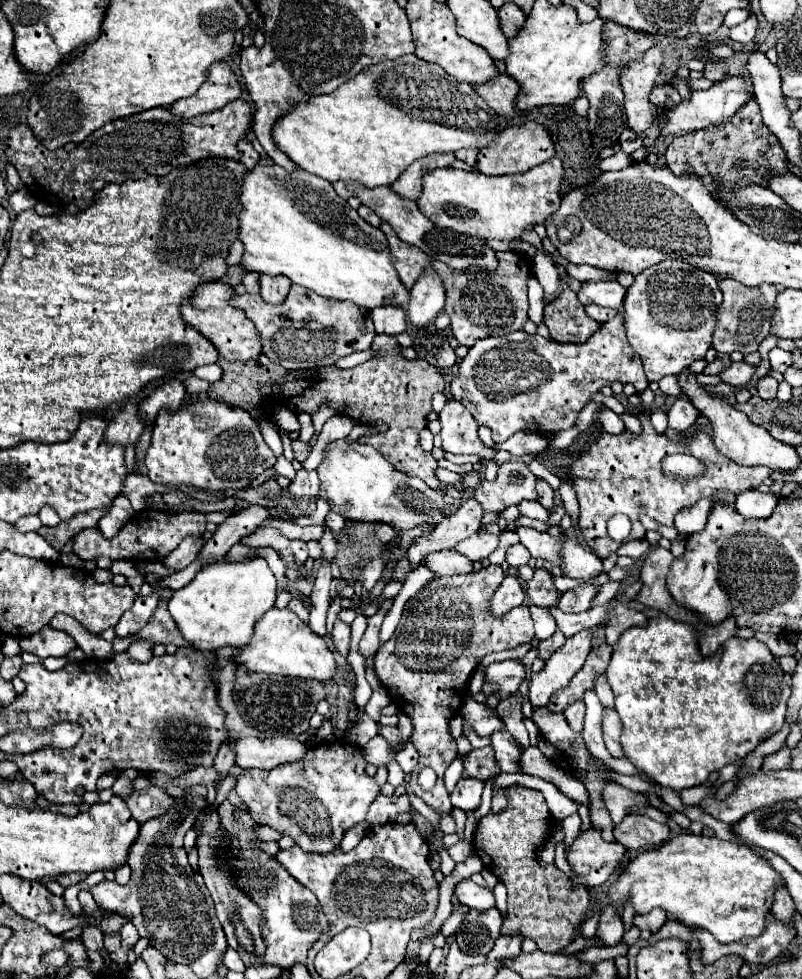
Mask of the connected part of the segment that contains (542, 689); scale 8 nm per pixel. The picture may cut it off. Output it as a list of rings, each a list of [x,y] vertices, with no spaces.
[[[580,631],[546,661],[544,669],[530,677],[528,685],[528,701],[534,709],[546,707],[550,697],[568,685],[568,681],[580,671],[588,653],[590,653],[590,631]]]

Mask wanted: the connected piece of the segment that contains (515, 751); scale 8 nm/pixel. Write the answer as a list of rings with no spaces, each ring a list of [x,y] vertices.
[[[498,731],[492,737],[492,747],[496,751],[496,761],[506,773],[522,773],[520,769],[520,745],[516,745],[514,737],[508,731]]]

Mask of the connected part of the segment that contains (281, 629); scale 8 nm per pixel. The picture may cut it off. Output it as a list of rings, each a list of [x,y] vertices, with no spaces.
[[[272,607],[260,621],[256,623],[252,641],[246,647],[240,647],[234,653],[234,661],[238,665],[248,667],[248,671],[264,671],[268,675],[286,675],[286,677],[302,677],[302,679],[318,679],[328,681],[336,675],[334,653],[328,649],[326,641],[312,633],[312,629],[298,619],[296,613],[286,609]]]

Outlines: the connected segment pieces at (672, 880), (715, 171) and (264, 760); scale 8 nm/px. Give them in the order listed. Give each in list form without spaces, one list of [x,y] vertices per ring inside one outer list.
[[[680,833],[664,845],[634,857],[610,887],[608,897],[612,899],[612,905],[618,907],[630,899],[636,913],[648,913],[650,909],[660,907],[688,925],[710,931],[720,943],[732,943],[742,937],[758,937],[764,931],[774,893],[784,885],[782,875],[748,845]]]
[[[748,99],[724,125],[710,125],[676,137],[668,145],[664,157],[676,175],[694,173],[702,177],[710,193],[714,193],[720,183],[726,187],[738,187],[740,183],[764,185],[770,177],[786,173],[784,149],[780,141],[776,141],[776,135],[762,123],[762,115],[754,99]]]
[[[282,735],[268,737],[264,741],[258,737],[246,737],[242,741],[236,741],[232,749],[236,751],[236,765],[242,769],[272,769],[276,765],[302,761],[306,753],[306,745],[302,741]]]

